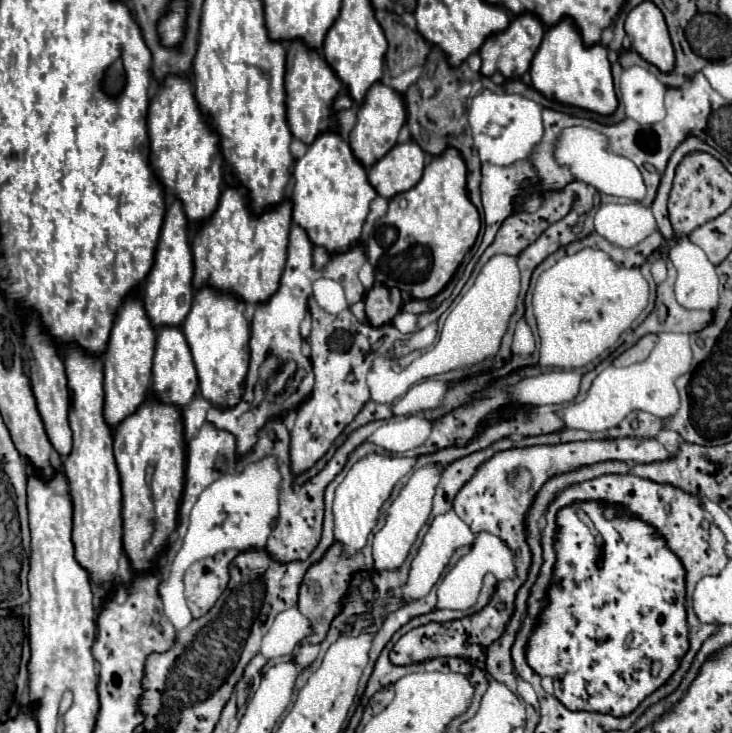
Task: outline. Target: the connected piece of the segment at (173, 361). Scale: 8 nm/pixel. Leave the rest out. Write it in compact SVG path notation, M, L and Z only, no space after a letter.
M162 326L162 328L158 328L154 366L152 366L152 392L162 402L172 402L180 408L184 408L198 392L196 368L194 368L194 362L192 362L190 346L188 346L180 326Z

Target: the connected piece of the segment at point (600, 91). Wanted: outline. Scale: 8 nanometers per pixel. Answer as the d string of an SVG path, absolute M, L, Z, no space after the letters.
M562 18L558 24L546 28L542 44L532 60L530 76L534 88L546 98L556 98L564 104L586 108L598 114L610 114L618 106L606 46L586 46L572 18Z

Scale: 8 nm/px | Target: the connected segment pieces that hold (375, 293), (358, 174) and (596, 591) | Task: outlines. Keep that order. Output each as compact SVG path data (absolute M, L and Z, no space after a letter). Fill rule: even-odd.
M374 284L366 296L366 318L372 326L382 326L392 322L392 318L402 308L402 298L398 288L388 288L384 284Z
M336 130L322 132L310 146L308 152L294 164L294 188L292 188L292 218L302 226L314 244L324 246L328 252L344 252L350 244L360 240L362 224L370 212L370 204L376 198L376 190L368 182L366 168L356 160L348 140Z
M582 500L572 502L558 510L556 514L556 534L554 534L554 552L556 552L556 564L554 574L550 580L550 586L546 590L546 606L538 614L538 622L528 636L526 644L526 662L534 672L538 672L542 678L548 676L554 682L554 696L568 706L568 710L600 710L602 714L616 714L624 716L630 714L648 694L652 694L656 688L660 688L676 670L680 658L688 650L688 624L686 624L686 570L680 562L680 558L668 548L662 534L648 522L640 520L638 516L632 516L624 506L612 506L600 500ZM614 508L614 518L606 518L606 510Z

